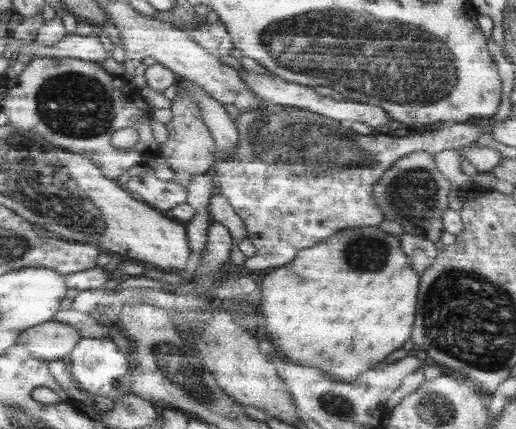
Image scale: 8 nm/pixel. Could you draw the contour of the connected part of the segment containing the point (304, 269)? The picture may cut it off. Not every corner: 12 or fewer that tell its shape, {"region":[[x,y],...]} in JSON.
{"region":[[343,230],[258,285],[263,340],[352,383],[410,339],[401,239]]}

